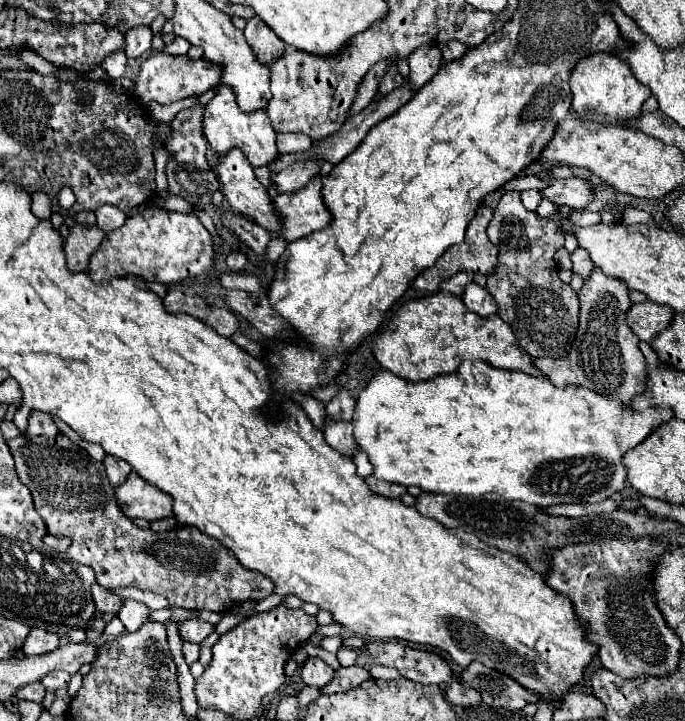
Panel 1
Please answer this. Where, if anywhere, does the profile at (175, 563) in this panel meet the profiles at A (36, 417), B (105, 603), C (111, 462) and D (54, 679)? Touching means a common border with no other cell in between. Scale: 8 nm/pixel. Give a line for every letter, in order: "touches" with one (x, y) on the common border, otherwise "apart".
A: touches (43, 435)
B: touches (103, 586)
C: touches (106, 475)
D: apart

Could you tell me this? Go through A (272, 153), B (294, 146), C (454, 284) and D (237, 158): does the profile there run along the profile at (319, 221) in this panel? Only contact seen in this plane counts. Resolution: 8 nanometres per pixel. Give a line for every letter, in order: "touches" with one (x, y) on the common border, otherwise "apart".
A: apart
B: apart
C: apart
D: touches (278, 214)

